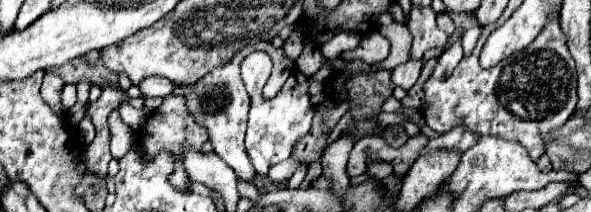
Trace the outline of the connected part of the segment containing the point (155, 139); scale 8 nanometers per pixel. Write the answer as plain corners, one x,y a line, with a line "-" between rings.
168,94
164,96
164,102
160,104
160,108
156,108
152,112
152,118
146,120
146,124
136,132
136,142
142,146
142,156
144,162
156,158
162,150
164,152
172,152
172,156
176,156
178,164
170,176
170,182
174,188
180,188
180,192
188,192
190,190
190,176
182,164
182,150
188,148
196,148
202,150
202,144
208,140
208,132
204,132
204,128
200,128
200,124
196,124
194,116
188,112
186,108
186,98
184,96
176,96
176,94

